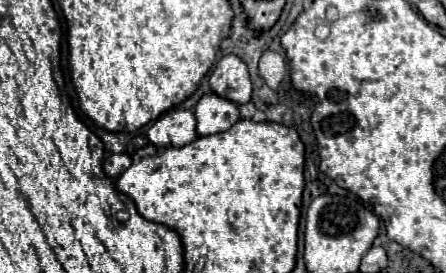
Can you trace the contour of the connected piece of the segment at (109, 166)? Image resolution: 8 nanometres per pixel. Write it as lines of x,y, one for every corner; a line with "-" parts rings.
110,154
102,166
110,178
118,178
130,164
132,164
132,160
128,160
126,154

